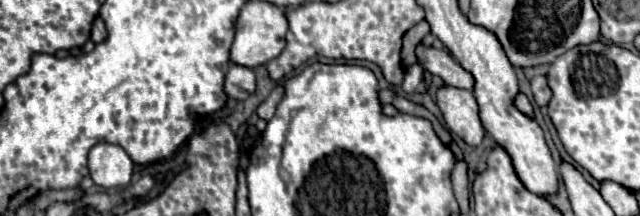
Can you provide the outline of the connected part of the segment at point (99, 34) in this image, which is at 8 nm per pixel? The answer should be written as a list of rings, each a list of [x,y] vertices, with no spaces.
[[[97,16],[93,20],[93,26],[91,26],[91,40],[97,44],[97,42],[103,42],[107,36],[107,30],[105,30],[105,22],[101,20],[101,16]]]

